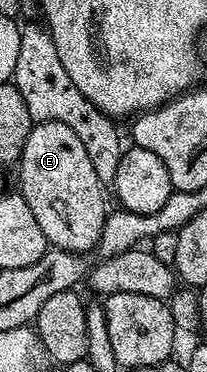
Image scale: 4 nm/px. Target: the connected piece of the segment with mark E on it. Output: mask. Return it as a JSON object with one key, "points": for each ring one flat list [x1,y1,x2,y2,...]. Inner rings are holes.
{"points":[[60,122,35,123,30,136,26,136,18,169,18,192,30,204,30,212,34,212,49,247,83,255,95,251,110,206,104,203,106,187,99,182,89,153,72,127]]}

